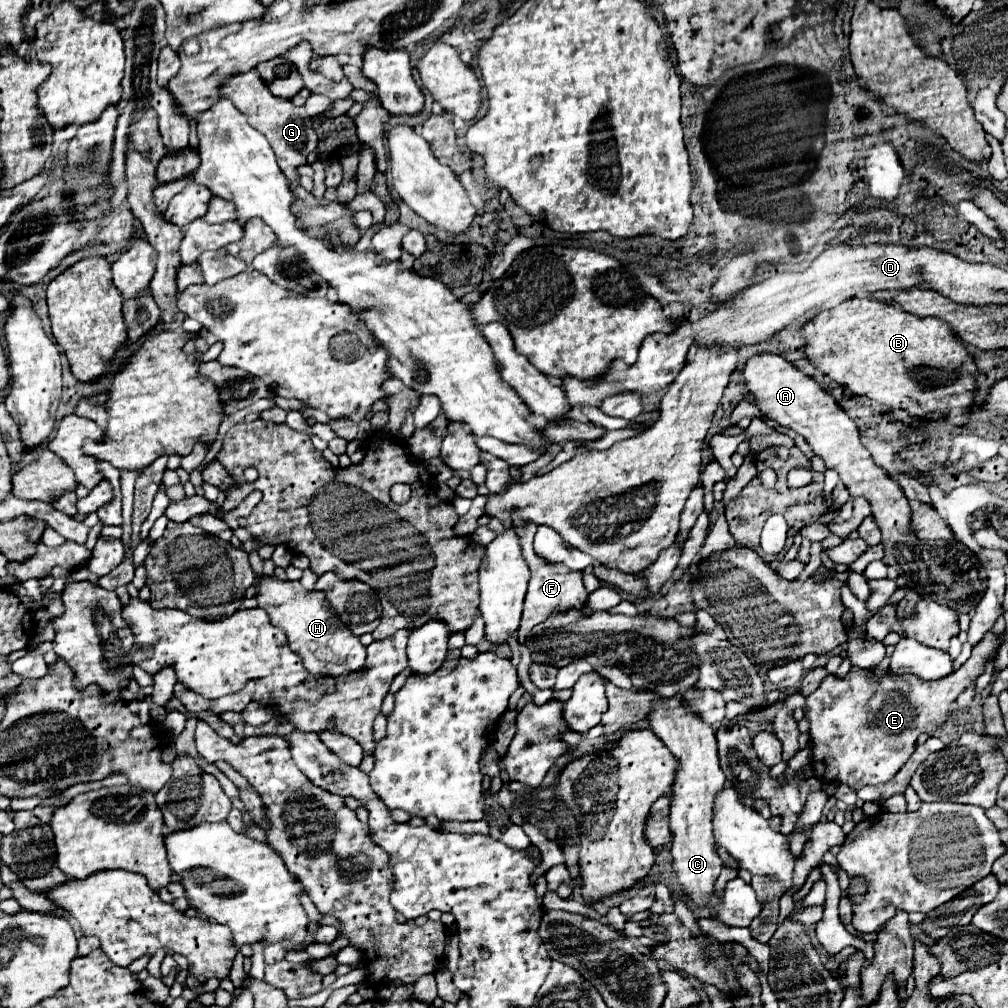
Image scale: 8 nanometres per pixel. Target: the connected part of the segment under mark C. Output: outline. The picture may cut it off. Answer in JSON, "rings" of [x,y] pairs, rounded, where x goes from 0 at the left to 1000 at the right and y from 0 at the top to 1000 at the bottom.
{"rings":[[[675,688],[669,692],[653,692],[655,702],[643,710],[649,728],[659,736],[659,740],[673,752],[673,764],[667,778],[667,798],[665,798],[665,825],[667,825],[667,857],[675,877],[675,885],[681,887],[690,899],[700,899],[708,885],[708,877],[716,863],[716,853],[710,845],[712,837],[708,831],[708,794],[714,784],[720,782],[720,770],[712,758],[710,728],[704,718],[698,718],[692,710],[687,710],[679,698],[675,698]]]}

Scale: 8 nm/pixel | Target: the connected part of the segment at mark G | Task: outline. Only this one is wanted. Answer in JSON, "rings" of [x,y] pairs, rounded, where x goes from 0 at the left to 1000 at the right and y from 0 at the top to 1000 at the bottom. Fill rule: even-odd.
{"rings":[[[254,69],[230,75],[230,79],[226,79],[226,83],[218,91],[220,91],[222,97],[228,97],[232,101],[232,105],[240,113],[246,115],[246,121],[248,121],[250,127],[254,127],[256,131],[260,131],[266,137],[268,145],[274,151],[274,159],[276,159],[278,169],[282,171],[282,175],[290,183],[294,183],[298,179],[294,167],[300,165],[300,163],[304,163],[306,153],[310,149],[313,149],[313,145],[315,145],[315,135],[310,129],[310,119],[304,113],[302,105],[296,107],[288,99],[278,99],[278,97],[270,95],[266,91],[266,85],[258,79],[258,75],[256,75]]]}

